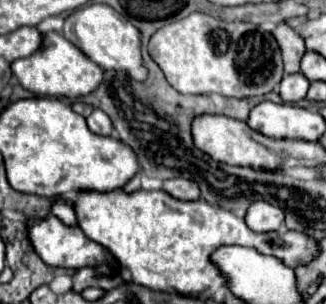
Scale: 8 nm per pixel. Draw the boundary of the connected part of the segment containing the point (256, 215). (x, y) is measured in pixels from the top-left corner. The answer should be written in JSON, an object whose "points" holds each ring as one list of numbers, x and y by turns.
{"points":[[253,201,247,209,247,215,245,215,247,225,259,233,277,231,281,227,283,219,285,219,283,211,267,201]]}

